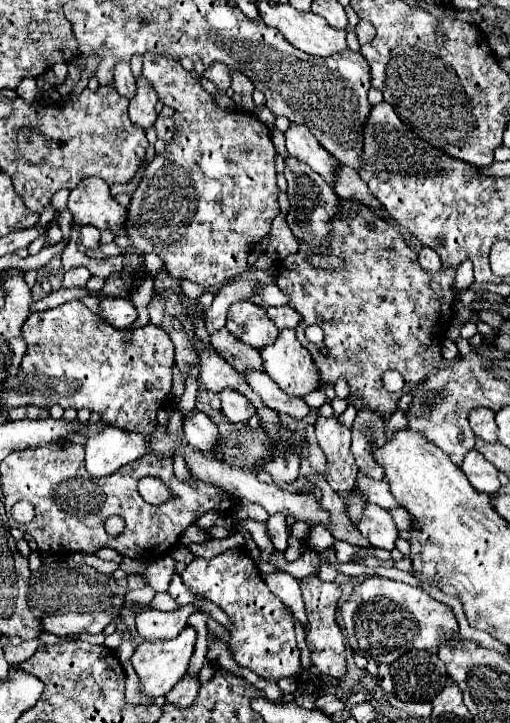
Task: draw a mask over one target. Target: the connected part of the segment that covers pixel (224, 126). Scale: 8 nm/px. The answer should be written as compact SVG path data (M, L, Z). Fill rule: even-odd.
M147 52L143 56L143 76L153 84L159 100L163 100L165 106L175 108L175 134L165 150L155 154L143 172L141 184L131 196L125 234L133 248L155 252L175 278L191 280L203 288L231 282L249 268L249 252L269 232L273 218L279 214L279 188L273 162L275 146L269 128L251 112L219 108L199 80L193 78L175 58Z

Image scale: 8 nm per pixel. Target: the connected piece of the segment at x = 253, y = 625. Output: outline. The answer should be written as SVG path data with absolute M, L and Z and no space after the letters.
M225 550L211 560L193 558L193 562L183 568L181 578L183 584L187 584L193 592L201 594L209 602L217 604L233 620L229 648L233 652L233 658L241 666L271 682L277 682L283 676L299 674L301 662L299 648L295 644L291 614L285 610L283 602L267 588L247 552Z

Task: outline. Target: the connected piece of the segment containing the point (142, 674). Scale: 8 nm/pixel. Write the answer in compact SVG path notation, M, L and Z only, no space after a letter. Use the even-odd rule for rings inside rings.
M187 626L187 628L183 628L183 632L177 638L155 640L155 642L141 642L135 648L133 656L131 656L131 664L133 664L135 672L141 678L141 690L147 692L149 696L155 696L155 698L167 694L185 676L185 672L189 668L191 654L193 654L195 640L197 640L197 632L191 626Z

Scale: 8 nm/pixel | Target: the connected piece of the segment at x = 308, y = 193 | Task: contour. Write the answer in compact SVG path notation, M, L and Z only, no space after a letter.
M285 156L285 178L289 184L287 194L289 194L291 208L287 212L287 224L289 224L291 232L295 234L295 238L299 238L307 244L313 244L313 246L323 244L325 236L329 234L327 222L337 212L339 196L333 192L333 188L329 188L329 184L317 172L311 172L311 168L307 168L307 164L303 164L301 160L295 160L291 156Z

